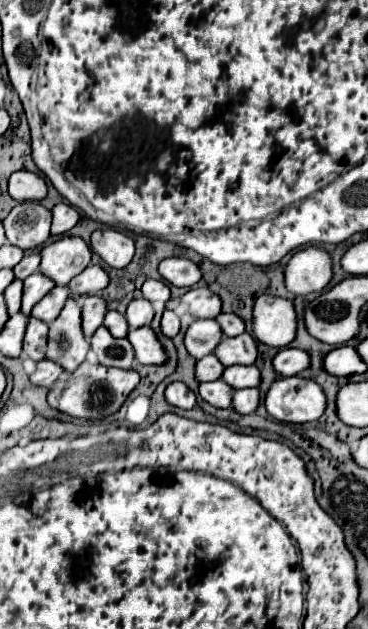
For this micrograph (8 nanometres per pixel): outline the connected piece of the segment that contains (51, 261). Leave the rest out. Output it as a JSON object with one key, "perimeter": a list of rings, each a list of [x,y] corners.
{"perimeter":[[[61,237],[41,249],[41,273],[55,285],[69,285],[91,261],[91,249],[81,237]]]}

